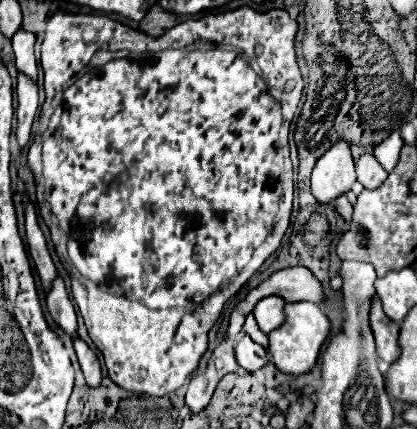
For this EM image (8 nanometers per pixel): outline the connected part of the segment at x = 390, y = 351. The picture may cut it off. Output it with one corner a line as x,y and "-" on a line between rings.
378,296
374,298
372,304
372,312
370,312
370,326
376,338
376,350
378,356
386,362
386,364
394,364
400,356
400,346
398,346
398,334
400,334
400,324
392,322
380,306

